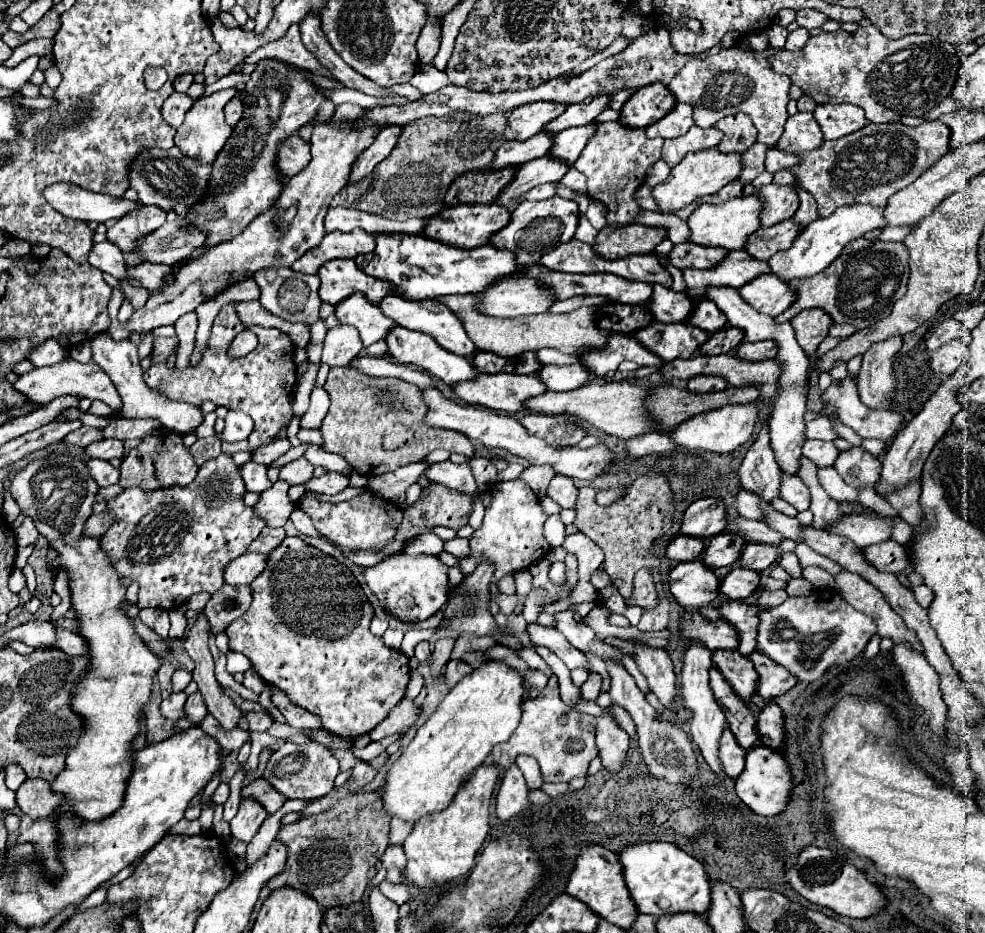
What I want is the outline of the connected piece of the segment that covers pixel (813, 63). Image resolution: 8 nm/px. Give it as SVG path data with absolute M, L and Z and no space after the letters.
M862 26L854 34L848 34L844 30L824 32L820 36L810 38L802 50L782 50L770 62L774 72L786 74L792 80L792 84L802 88L804 94L812 96L816 104L848 102L862 106L870 122L896 122L900 120L900 116L924 116L928 110L936 108L946 96L950 96L962 60L958 58L956 48L952 44L940 42L938 38L926 34L910 34L898 40L890 40L884 34L880 34L880 30L876 30L874 26Z

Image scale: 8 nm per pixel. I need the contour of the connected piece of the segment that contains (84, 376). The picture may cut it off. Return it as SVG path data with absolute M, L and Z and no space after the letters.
M66 360L62 364L56 364L52 368L34 368L32 372L20 376L20 380L14 384L14 388L22 394L28 396L28 400L36 406L44 406L48 402L52 402L58 396L80 396L80 398L90 398L90 400L102 400L106 402L112 410L120 410L122 400L118 396L116 386L112 386L112 380L108 378L108 374L104 374L104 370L100 370L100 366L96 364L80 364L76 360Z

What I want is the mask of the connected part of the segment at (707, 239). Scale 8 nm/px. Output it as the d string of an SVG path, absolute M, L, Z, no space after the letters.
M756 194L746 198L732 198L724 204L700 204L690 216L688 216L688 228L690 228L690 242L700 246L722 246L726 250L742 250L746 244L748 234L756 232L760 228L760 202Z

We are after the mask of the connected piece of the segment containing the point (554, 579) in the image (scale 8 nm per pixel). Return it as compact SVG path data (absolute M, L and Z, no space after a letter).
M552 564L550 566L550 582L560 588L566 584L566 564Z

